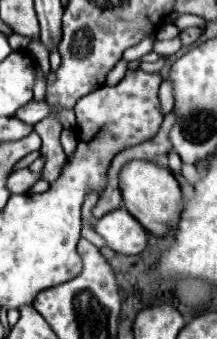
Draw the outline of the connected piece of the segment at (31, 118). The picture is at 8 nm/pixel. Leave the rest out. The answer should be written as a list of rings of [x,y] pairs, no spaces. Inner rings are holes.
[[[30,101],[30,103],[26,103],[24,107],[20,107],[16,111],[16,119],[24,121],[28,125],[36,125],[46,115],[50,115],[50,107],[46,103],[36,103],[36,101]]]

